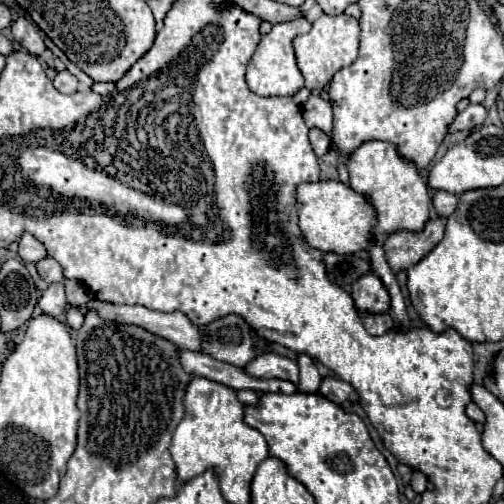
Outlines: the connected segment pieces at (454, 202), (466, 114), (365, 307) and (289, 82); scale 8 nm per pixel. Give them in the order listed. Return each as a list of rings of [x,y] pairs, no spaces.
[[[438,191],[434,201],[436,201],[436,213],[442,217],[450,217],[458,207],[458,197],[448,191]]]
[[[468,105],[462,113],[456,115],[454,123],[448,127],[448,133],[458,133],[464,129],[476,129],[484,123],[486,119],[486,109],[482,105]]]
[[[374,273],[362,275],[352,285],[352,299],[354,307],[360,313],[386,313],[390,309],[390,297],[386,287],[382,285],[380,277]]]
[[[298,17],[298,19],[292,19],[292,21],[286,21],[286,23],[274,23],[270,33],[262,35],[250,63],[248,63],[248,69],[246,69],[246,83],[250,87],[250,91],[254,91],[256,95],[294,95],[298,93],[298,89],[304,87],[304,77],[296,65],[296,57],[294,57],[294,49],[292,49],[292,39],[296,35],[302,35],[302,33],[308,33],[310,31],[310,23],[306,21],[306,17]]]

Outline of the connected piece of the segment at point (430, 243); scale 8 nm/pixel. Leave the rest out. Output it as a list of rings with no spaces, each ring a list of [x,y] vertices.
[[[430,219],[422,231],[396,231],[384,241],[384,253],[394,273],[408,269],[424,259],[444,237],[444,219]]]

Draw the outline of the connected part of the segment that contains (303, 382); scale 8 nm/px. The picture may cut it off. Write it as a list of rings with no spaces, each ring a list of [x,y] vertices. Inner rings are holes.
[[[300,353],[298,355],[298,367],[300,367],[300,383],[298,383],[298,391],[300,393],[316,393],[320,387],[320,373],[312,361],[310,355]]]

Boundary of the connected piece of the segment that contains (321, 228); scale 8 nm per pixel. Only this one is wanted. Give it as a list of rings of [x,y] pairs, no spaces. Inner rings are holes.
[[[318,181],[298,185],[298,217],[300,229],[306,241],[324,253],[332,251],[338,255],[352,255],[358,251],[368,251],[376,241],[376,207],[368,195],[356,193],[352,187],[340,181]]]

